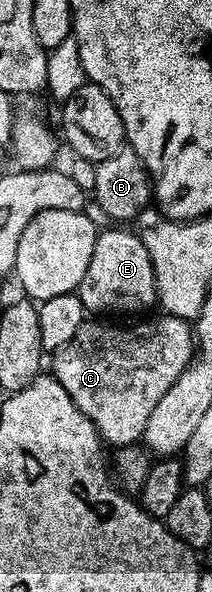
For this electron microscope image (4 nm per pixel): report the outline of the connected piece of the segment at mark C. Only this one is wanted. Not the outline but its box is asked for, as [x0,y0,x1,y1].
[51,314,195,446]

